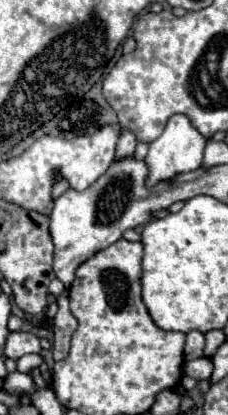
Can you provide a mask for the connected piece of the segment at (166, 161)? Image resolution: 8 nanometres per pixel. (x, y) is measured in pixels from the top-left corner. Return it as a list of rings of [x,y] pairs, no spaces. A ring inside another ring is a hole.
[[[175,114],[163,134],[153,140],[149,144],[149,152],[145,156],[145,164],[149,168],[149,176],[145,180],[145,186],[151,188],[153,184],[159,184],[159,182],[171,182],[177,174],[183,174],[183,172],[193,172],[201,166],[201,160],[203,160],[203,150],[205,150],[205,138],[191,126],[189,118],[187,116],[181,116],[181,114]]]

